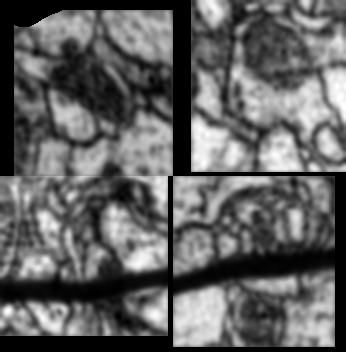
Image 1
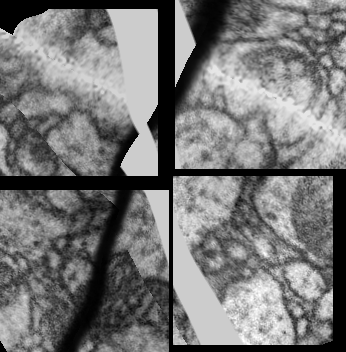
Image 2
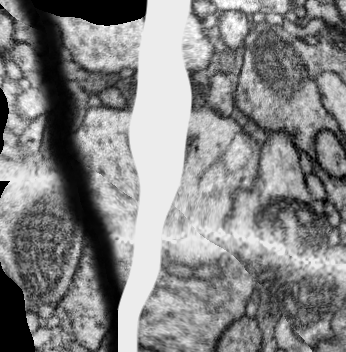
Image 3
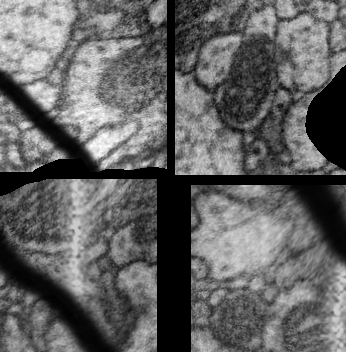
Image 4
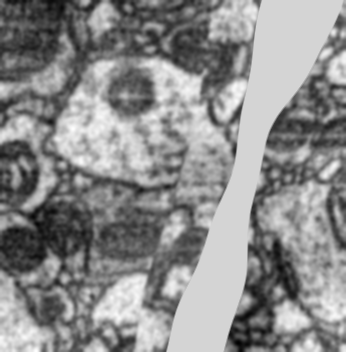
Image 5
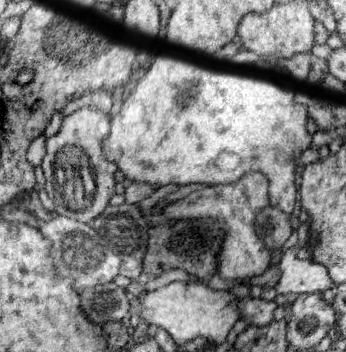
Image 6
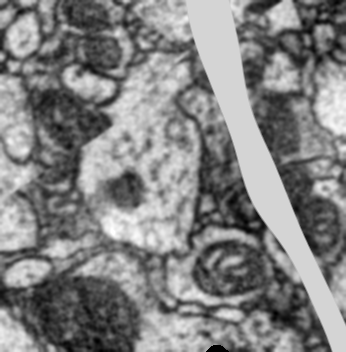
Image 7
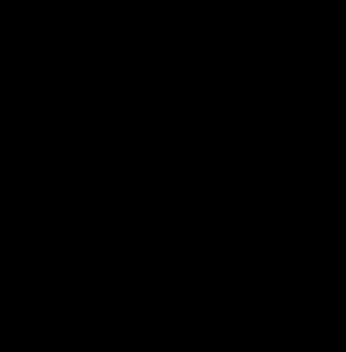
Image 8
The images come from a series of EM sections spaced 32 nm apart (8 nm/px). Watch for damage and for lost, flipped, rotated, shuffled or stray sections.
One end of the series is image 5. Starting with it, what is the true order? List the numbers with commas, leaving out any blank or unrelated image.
5, 7, 6, 2, 4, 3, 1

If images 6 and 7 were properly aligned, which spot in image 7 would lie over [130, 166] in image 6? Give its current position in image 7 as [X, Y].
[184, 220]

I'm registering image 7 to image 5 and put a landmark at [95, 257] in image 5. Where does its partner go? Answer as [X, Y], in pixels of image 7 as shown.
[307, 153]

